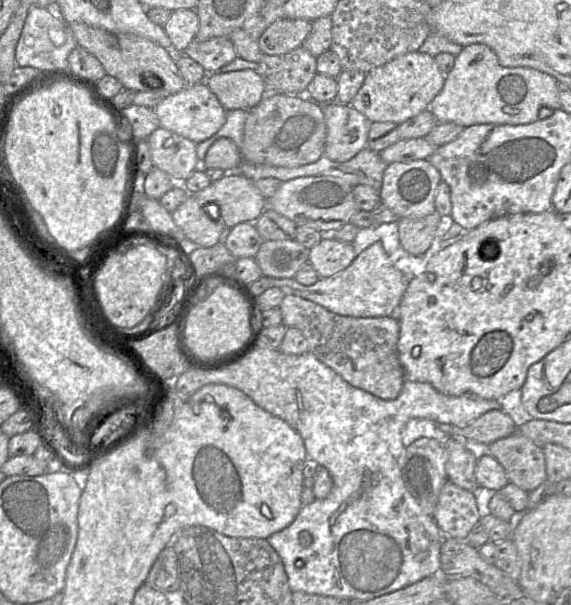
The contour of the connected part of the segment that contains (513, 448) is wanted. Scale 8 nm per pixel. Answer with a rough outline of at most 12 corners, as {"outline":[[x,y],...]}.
{"outline":[[518,431],[492,443],[509,483],[547,479],[543,449]]}

